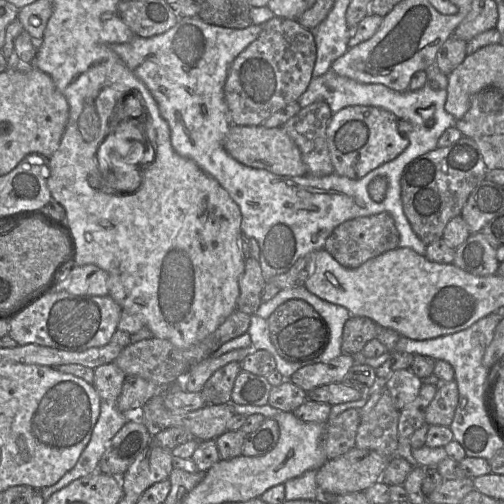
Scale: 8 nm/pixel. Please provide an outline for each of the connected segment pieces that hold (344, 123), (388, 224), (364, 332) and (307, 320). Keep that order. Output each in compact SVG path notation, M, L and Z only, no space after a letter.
M347 106L333 113L326 135L334 173L358 180L401 154L407 148L409 140L399 134L398 120L393 113L374 106Z
M387 212L348 220L337 226L326 239L326 250L341 266L356 269L363 263L399 247L399 232Z
M351 316L344 324L341 350L343 354L360 353L370 340L377 337L380 327L367 317Z
M297 298L285 301L269 316L267 324L271 342L279 356L283 359L293 363L314 360L309 365L320 362L320 356L328 345L328 326L319 313L308 302Z

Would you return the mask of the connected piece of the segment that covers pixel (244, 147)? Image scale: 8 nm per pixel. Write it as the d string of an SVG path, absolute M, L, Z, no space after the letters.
M232 125L225 137L224 148L231 157L248 167L290 177L307 174L298 146L281 127Z

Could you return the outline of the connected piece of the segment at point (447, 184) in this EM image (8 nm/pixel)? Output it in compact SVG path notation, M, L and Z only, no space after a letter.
M462 136L449 146L437 147L405 166L400 179L403 212L413 232L425 245L442 238L446 225L452 218L461 215L469 195L485 179L486 172L487 166L476 139L466 136Z

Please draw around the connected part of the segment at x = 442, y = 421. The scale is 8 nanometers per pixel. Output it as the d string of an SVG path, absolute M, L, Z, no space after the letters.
M455 380L441 383L426 409L425 423L449 427L458 405L459 392Z

